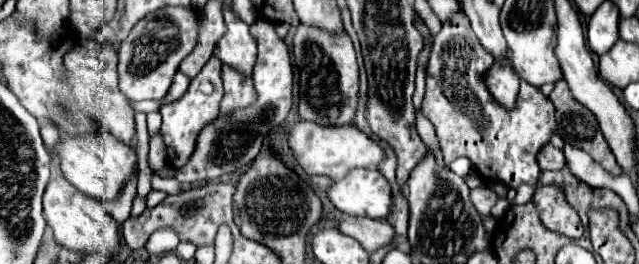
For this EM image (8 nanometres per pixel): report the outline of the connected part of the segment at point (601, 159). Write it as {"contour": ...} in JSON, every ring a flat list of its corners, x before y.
{"contour":[[564,79,556,81,556,87,554,87,554,91,550,93,550,101,552,101,554,107,556,107,556,133,558,133,566,143,570,143,570,145,574,145,574,147,578,147,578,149,590,153,590,157,592,157,598,165,602,165,610,175,614,175,614,177,622,175,622,167,620,167,618,161,614,159,614,153,610,151,610,147,608,147,608,143,606,143,606,139,604,139,604,135,602,135,602,131,600,131,600,125,596,123,596,117,592,115,590,109,586,109,582,103,578,103,578,101,572,97,572,93,570,93,570,89,568,89,568,85,566,85]]}

